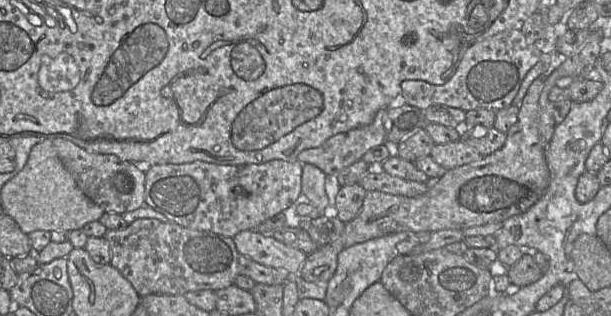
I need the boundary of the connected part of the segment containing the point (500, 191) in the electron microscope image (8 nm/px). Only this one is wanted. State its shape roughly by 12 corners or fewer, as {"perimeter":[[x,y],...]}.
{"perimeter":[[537,77],[502,148],[420,196],[367,192],[299,275],[327,285],[338,254],[397,232],[463,231],[527,212],[550,183]]}

